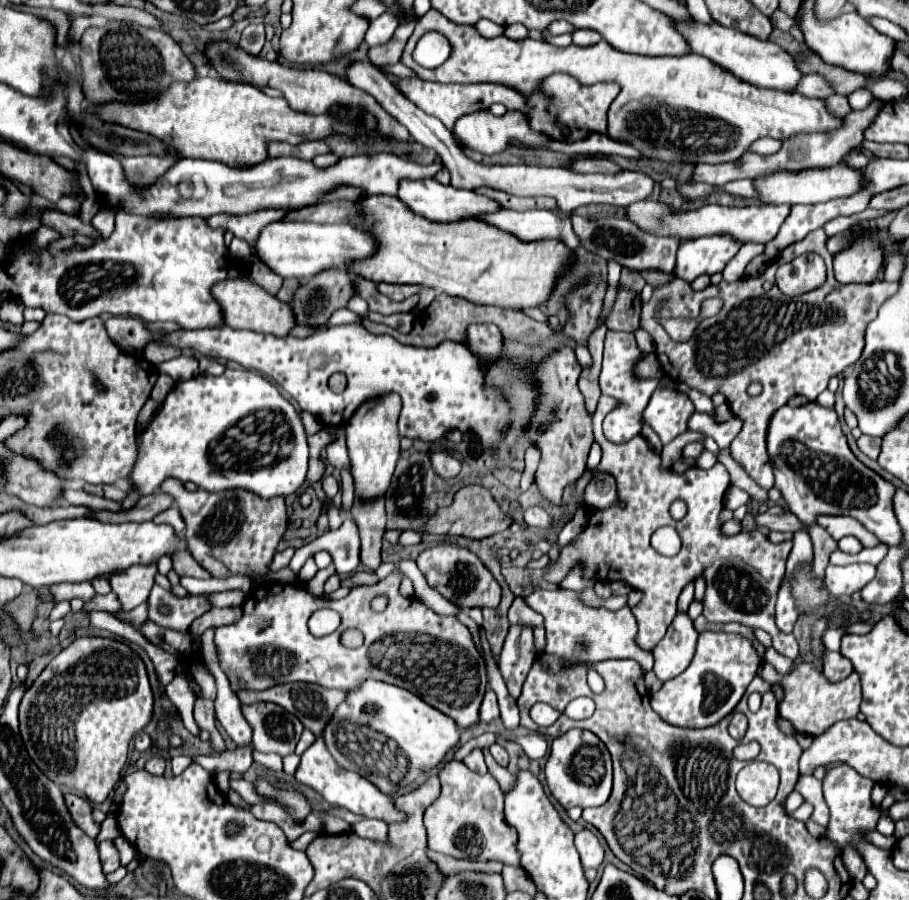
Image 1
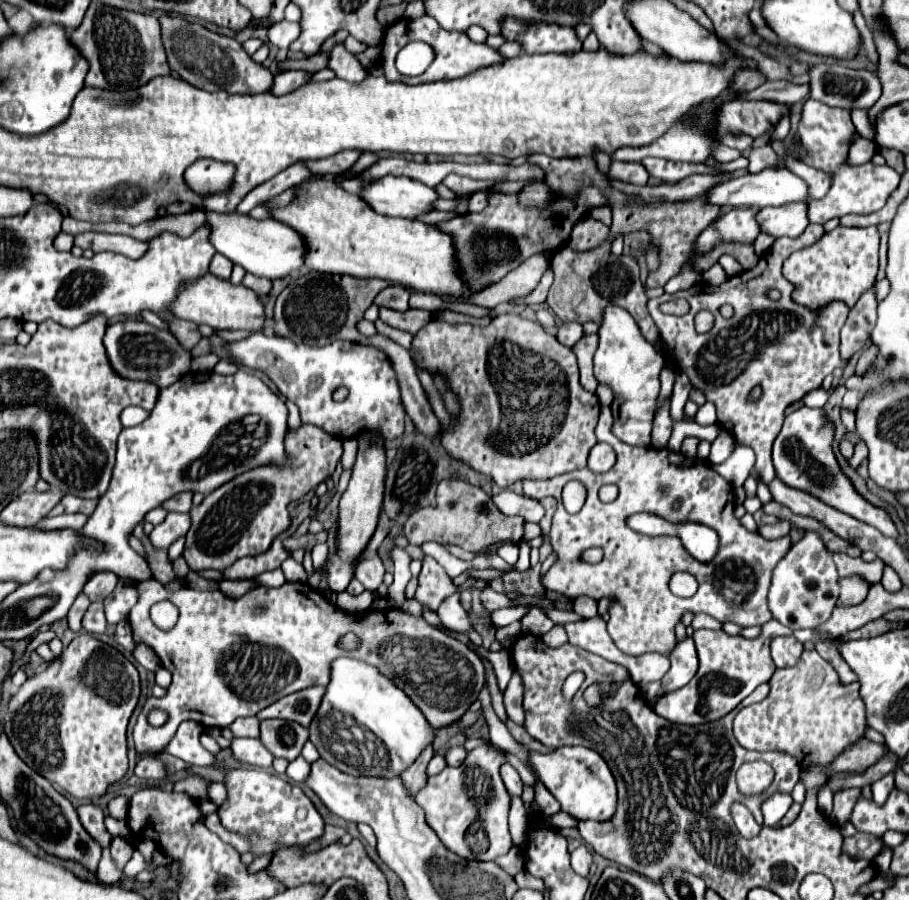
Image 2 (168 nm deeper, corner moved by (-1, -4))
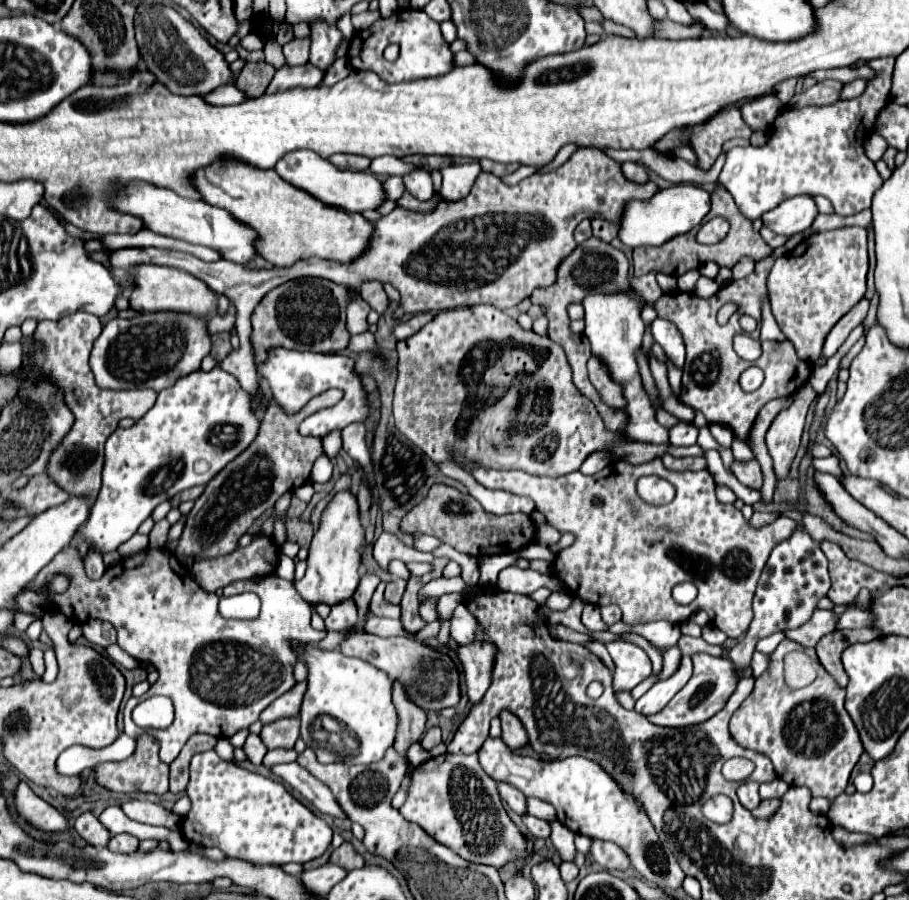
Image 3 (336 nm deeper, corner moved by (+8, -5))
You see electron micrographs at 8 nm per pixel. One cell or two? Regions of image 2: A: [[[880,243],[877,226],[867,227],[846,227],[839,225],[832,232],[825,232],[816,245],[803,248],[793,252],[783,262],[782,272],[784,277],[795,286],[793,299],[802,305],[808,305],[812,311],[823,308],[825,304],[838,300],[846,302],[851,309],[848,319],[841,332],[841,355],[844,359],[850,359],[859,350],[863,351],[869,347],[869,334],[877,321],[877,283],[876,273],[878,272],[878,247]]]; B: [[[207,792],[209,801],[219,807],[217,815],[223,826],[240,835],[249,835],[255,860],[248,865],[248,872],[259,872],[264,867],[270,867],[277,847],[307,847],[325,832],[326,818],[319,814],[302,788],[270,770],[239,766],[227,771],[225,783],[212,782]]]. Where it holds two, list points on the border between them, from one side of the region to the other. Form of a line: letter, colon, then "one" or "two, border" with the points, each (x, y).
A: two, border (875, 281), (859, 297), (851, 309)
B: two, border (225, 783), (227, 797), (219, 807)

